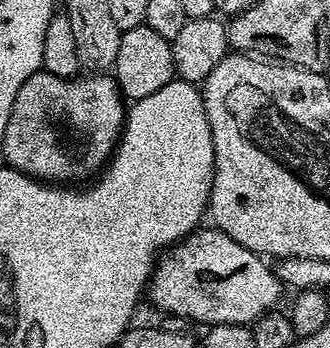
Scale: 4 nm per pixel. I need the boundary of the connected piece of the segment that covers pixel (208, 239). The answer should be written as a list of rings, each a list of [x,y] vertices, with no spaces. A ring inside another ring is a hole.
[[[215,226],[204,227],[197,227],[159,257],[146,289],[147,299],[152,299],[153,306],[161,308],[161,313],[203,326],[251,326],[279,305],[276,303],[282,291],[280,280],[259,252],[246,250],[246,246],[234,242],[234,238]]]

